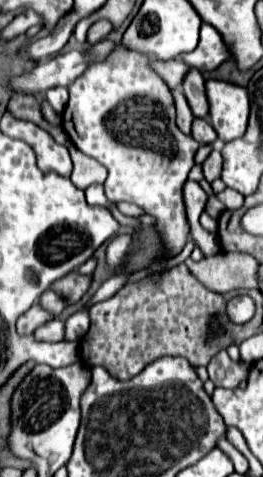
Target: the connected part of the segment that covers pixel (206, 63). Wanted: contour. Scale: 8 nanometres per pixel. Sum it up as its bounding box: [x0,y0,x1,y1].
[180,24,230,72]

